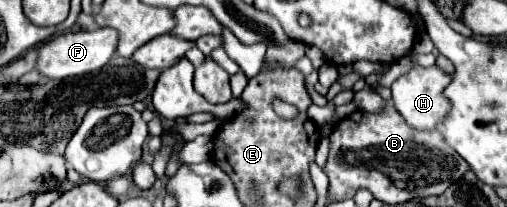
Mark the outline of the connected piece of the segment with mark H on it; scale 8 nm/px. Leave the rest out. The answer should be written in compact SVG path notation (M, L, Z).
M436 64L428 66L428 68L416 66L392 84L392 102L394 102L396 110L404 116L408 126L412 126L416 130L434 130L444 120L444 116L448 116L448 112L452 110L452 102L444 96L444 88L450 82L452 82L452 74L438 68Z

